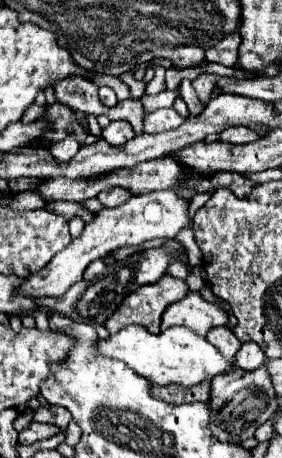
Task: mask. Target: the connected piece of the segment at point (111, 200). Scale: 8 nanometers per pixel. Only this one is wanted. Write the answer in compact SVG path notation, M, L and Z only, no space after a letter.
M115 187L115 189L109 189L109 191L103 191L103 193L97 195L97 199L101 201L103 207L117 207L119 203L127 201L129 197L131 197L131 193L125 191L125 189L121 189L121 187Z

